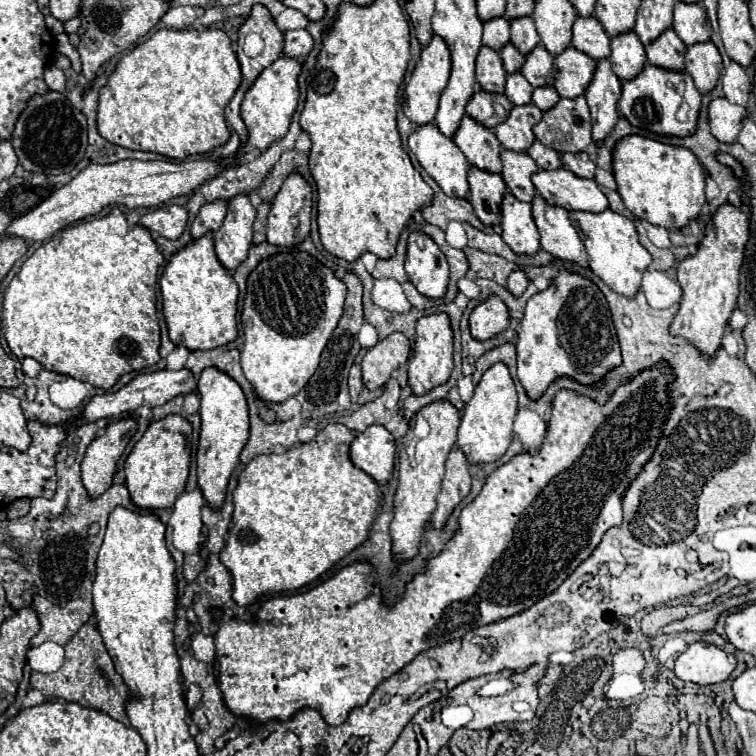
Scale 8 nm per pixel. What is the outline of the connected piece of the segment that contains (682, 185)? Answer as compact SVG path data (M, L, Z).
M630 135L614 149L614 177L624 205L638 217L664 229L682 229L700 215L706 203L706 173L690 149Z

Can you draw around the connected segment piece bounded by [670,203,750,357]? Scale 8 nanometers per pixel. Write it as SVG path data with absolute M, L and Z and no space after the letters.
M730 203L722 205L712 217L710 225L706 227L706 235L700 241L696 255L686 257L682 263L678 263L678 283L682 287L682 301L678 315L670 325L670 333L692 343L702 355L716 355L728 319L736 309L740 265L744 259L744 245L748 241L748 221L748 205L742 205L740 209Z

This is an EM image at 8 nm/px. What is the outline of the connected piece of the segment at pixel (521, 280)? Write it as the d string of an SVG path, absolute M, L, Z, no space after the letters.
M512 271L510 273L510 277L508 277L508 291L514 295L514 297L520 297L524 291L526 291L526 287L528 287L528 277L522 273L522 271Z

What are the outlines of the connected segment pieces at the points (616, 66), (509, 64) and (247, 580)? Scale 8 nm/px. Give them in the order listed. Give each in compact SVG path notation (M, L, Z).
M634 31L622 33L612 39L610 65L620 81L630 81L632 77L636 77L640 69L644 69L644 63L646 63L644 45L640 43Z
M508 43L508 45L500 51L500 57L502 57L502 61L504 61L504 71L506 71L506 73L518 73L518 71L522 69L522 65L524 65L524 55L522 55L512 43Z
M334 423L324 427L310 443L290 447L280 455L256 455L242 469L238 485L232 493L232 527L228 531L226 547L220 553L220 561L228 567L234 581L232 599L240 607L254 603L260 595L296 591L316 581L368 539L368 531L378 515L382 491L370 475L350 461L352 441L354 433L346 425Z

